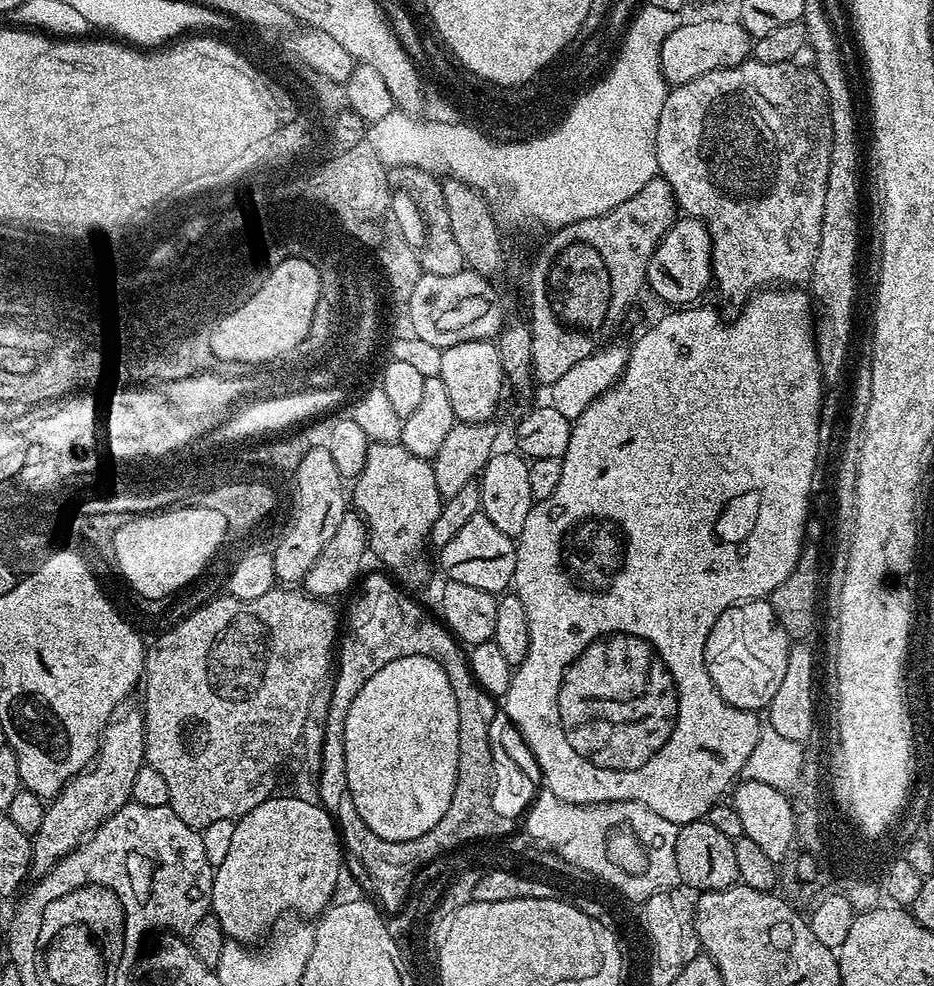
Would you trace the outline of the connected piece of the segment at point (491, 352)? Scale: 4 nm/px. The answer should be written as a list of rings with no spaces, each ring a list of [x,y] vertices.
[[[490,340],[474,342],[458,342],[458,346],[450,346],[439,353],[440,368],[438,375],[446,382],[446,390],[450,394],[450,406],[454,406],[457,421],[462,424],[487,424],[496,412],[496,403],[500,400],[500,391],[506,388],[502,365],[499,361],[497,345]]]

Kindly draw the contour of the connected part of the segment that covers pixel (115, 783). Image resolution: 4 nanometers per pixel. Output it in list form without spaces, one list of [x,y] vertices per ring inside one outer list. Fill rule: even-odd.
[[[139,711],[117,715],[108,723],[108,728],[100,738],[100,750],[94,763],[78,776],[73,776],[64,788],[47,805],[42,826],[32,837],[32,872],[37,877],[44,876],[64,856],[70,854],[89,837],[96,828],[113,816],[123,804],[132,800],[132,787],[138,770],[144,765],[144,717]]]

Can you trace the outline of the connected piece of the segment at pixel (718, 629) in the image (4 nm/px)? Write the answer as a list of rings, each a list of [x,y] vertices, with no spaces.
[[[757,598],[733,604],[720,615],[718,622],[714,622],[706,640],[704,661],[718,694],[722,694],[727,704],[740,708],[743,712],[759,713],[767,709],[774,694],[778,694],[778,686],[782,686],[782,678],[786,675],[789,647],[789,634],[778,622],[771,603],[767,599]]]

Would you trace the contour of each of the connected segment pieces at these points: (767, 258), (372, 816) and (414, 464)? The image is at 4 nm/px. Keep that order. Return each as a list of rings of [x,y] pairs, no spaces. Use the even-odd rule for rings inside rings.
[[[755,58],[743,60],[738,66],[733,68],[719,68],[710,74],[702,74],[685,84],[677,84],[669,91],[666,102],[662,106],[662,114],[658,118],[658,130],[656,131],[656,166],[659,175],[670,186],[674,194],[679,211],[684,216],[692,216],[696,220],[701,220],[708,227],[708,233],[712,239],[712,279],[714,288],[717,288],[728,300],[747,301],[748,297],[757,290],[767,289],[769,286],[800,286],[809,279],[812,271],[812,263],[818,250],[818,242],[822,234],[822,214],[824,213],[824,203],[826,202],[826,182],[828,181],[828,167],[830,166],[830,154],[832,153],[832,120],[828,117],[828,95],[824,89],[822,78],[816,72],[815,67],[803,68],[800,62],[758,62]]]
[[[407,656],[398,658],[394,662],[386,662],[386,666],[382,666],[382,670],[378,670],[378,674],[374,674],[374,678],[370,678],[370,682],[362,686],[362,690],[358,690],[358,698],[350,702],[350,714],[346,714],[344,741],[346,742],[346,782],[349,797],[358,814],[362,814],[362,822],[366,822],[366,826],[370,826],[370,830],[374,830],[378,838],[394,842],[413,840],[426,834],[426,830],[434,830],[434,826],[442,822],[446,810],[452,805],[452,795],[458,774],[458,702],[454,698],[450,678],[445,674],[444,668],[438,666],[438,662],[425,656]]]
[[[369,443],[366,466],[353,484],[350,504],[368,526],[371,555],[376,555],[401,585],[426,583],[428,560],[424,557],[424,544],[426,548],[442,507],[431,463],[418,458],[418,454],[410,454],[401,443]]]

